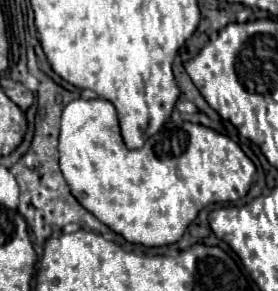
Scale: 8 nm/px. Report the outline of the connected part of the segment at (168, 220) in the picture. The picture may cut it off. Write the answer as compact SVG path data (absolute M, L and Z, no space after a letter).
M82 90L84 99L74 99L64 107L60 125L60 169L72 189L72 195L94 213L104 225L120 233L130 243L140 243L146 247L170 245L182 239L188 225L196 219L198 211L210 203L236 201L248 193L256 173L254 163L246 157L238 143L230 137L216 133L210 127L196 123L166 123L152 139L140 149L128 149L122 141L116 109L108 99L95 99L92 90Z

